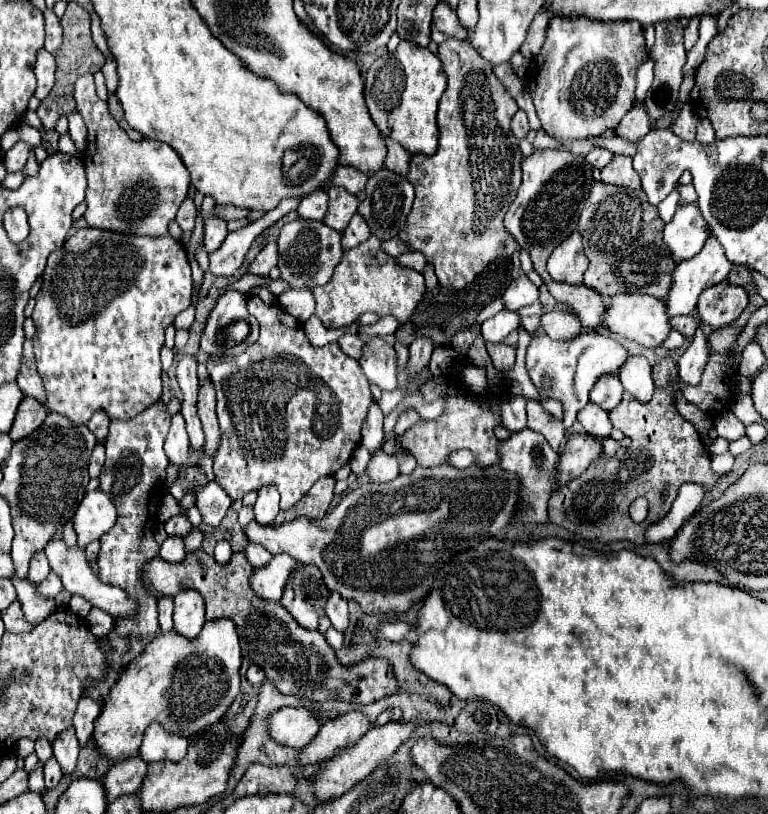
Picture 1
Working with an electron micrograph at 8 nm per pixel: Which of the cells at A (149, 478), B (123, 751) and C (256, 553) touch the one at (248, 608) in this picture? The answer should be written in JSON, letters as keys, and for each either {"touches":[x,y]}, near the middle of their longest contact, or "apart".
{"A":{"touches":[143,578]},"B":{"touches":[235,628]},"C":{"touches":[247,560]}}

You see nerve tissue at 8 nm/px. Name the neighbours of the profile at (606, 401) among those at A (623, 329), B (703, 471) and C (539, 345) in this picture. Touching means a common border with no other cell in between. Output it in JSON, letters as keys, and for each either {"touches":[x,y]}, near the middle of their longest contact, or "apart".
{"A":"apart","B":{"touches":[618,404]},"C":{"touches":[596,381]}}

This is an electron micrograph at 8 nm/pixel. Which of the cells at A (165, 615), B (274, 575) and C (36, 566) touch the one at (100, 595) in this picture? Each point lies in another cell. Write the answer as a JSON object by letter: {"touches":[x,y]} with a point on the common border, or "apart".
{"A":"apart","B":"apart","C":{"touches":[47,560]}}

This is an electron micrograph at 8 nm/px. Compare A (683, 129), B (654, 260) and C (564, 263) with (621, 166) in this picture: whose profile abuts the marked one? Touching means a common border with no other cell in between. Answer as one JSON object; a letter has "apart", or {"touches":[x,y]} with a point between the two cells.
{"A":"apart","B":{"touches":[619,185]},"C":"apart"}

